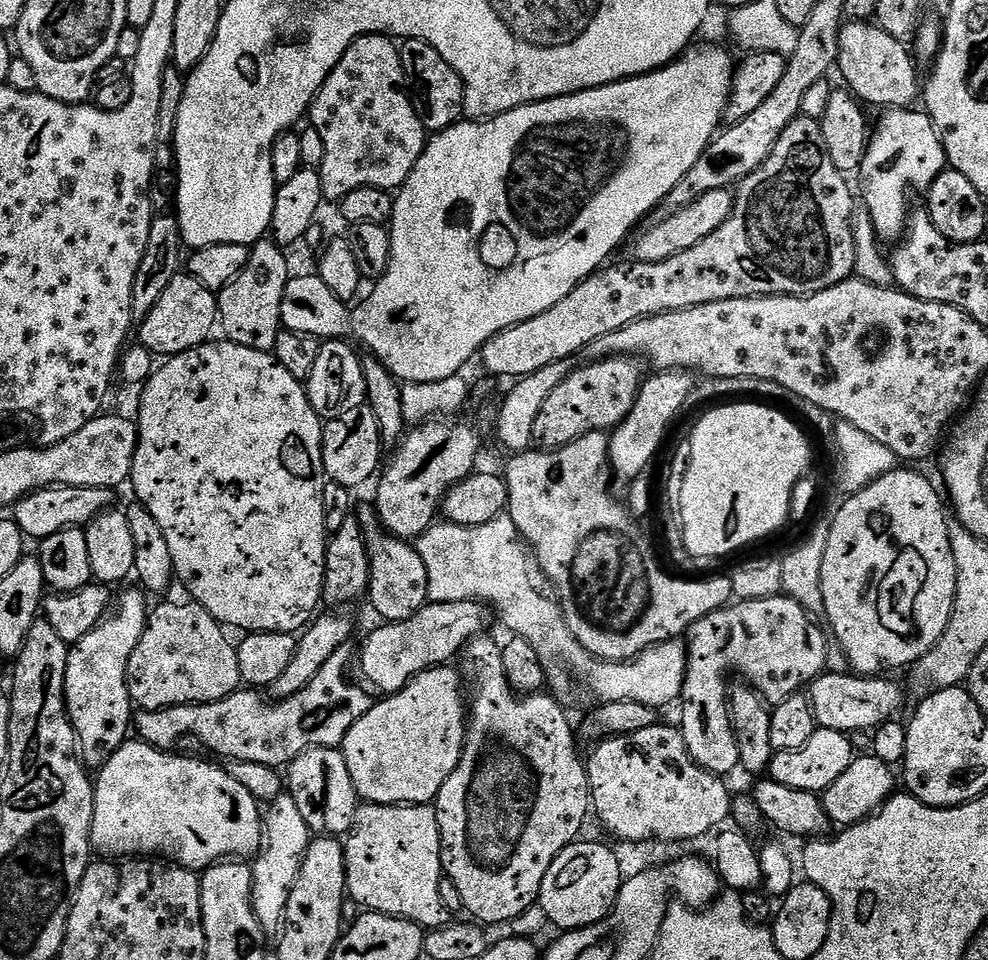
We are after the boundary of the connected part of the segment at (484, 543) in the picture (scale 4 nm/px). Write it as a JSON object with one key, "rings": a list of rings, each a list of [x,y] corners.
{"rings":[[[505,514],[493,518],[490,522],[482,522],[482,526],[458,526],[447,522],[433,523],[432,527],[415,541],[414,547],[426,566],[426,582],[428,583],[428,599],[433,604],[442,602],[466,602],[474,600],[500,611],[500,620],[515,635],[526,638],[534,650],[538,650],[538,658],[542,658],[546,669],[546,680],[551,691],[556,694],[568,692],[572,688],[572,680],[568,677],[567,668],[577,672],[588,683],[588,688],[597,696],[597,701],[605,704],[614,702],[642,702],[642,706],[650,706],[663,710],[667,704],[677,703],[680,692],[684,688],[686,666],[688,665],[688,645],[683,639],[667,640],[647,648],[642,655],[632,660],[597,660],[570,634],[564,621],[560,605],[555,599],[544,600],[540,592],[532,589],[532,572],[528,569],[530,556],[522,543],[518,526]]]}

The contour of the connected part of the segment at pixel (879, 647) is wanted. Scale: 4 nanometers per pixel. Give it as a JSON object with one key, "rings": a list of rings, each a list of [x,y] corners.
{"rings":[[[897,466],[894,471],[890,474],[886,474],[882,478],[878,478],[874,482],[870,482],[870,486],[866,486],[866,490],[862,490],[858,494],[854,494],[853,496],[847,497],[843,501],[844,505],[840,508],[840,513],[835,513],[832,516],[832,525],[830,526],[830,538],[826,542],[826,558],[822,562],[822,598],[824,599],[824,611],[823,615],[825,617],[828,616],[828,622],[832,626],[831,635],[834,637],[836,635],[835,643],[839,645],[839,647],[844,649],[846,655],[848,655],[848,662],[853,673],[866,676],[869,678],[879,677],[881,674],[892,674],[892,671],[895,668],[904,668],[907,669],[909,666],[916,664],[921,660],[925,654],[934,646],[934,642],[938,642],[938,638],[942,638],[942,634],[946,630],[946,626],[950,622],[950,614],[954,610],[954,598],[956,597],[956,567],[954,566],[954,550],[950,550],[950,534],[948,533],[948,522],[949,517],[947,515],[944,516],[944,504],[945,501],[942,499],[940,501],[940,496],[936,493],[936,488],[931,484],[930,481],[927,480],[926,477],[923,476],[920,472],[911,472],[911,467],[908,466]]]}

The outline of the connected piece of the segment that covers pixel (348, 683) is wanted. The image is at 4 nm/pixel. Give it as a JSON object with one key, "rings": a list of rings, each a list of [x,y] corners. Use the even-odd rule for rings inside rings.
{"rings":[[[346,643],[334,650],[334,654],[330,654],[330,659],[326,661],[326,666],[322,666],[322,670],[318,670],[318,674],[310,678],[308,685],[290,698],[273,702],[259,691],[237,690],[226,698],[209,704],[179,704],[173,708],[160,708],[149,712],[140,710],[134,716],[135,735],[144,743],[165,750],[175,749],[175,744],[183,736],[193,736],[202,747],[209,748],[216,756],[221,756],[216,757],[221,761],[258,762],[261,766],[270,766],[277,770],[287,769],[292,760],[298,758],[298,754],[311,748],[340,748],[354,722],[361,720],[374,703],[373,697],[368,697],[367,687],[359,688],[354,681],[348,680],[348,667],[351,664],[353,667],[354,664],[352,647],[351,643]]]}

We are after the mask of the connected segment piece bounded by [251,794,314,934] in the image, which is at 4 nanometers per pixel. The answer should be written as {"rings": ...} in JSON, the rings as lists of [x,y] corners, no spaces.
{"rings":[[[281,794],[277,800],[271,801],[263,813],[264,842],[255,857],[252,869],[252,905],[256,917],[265,933],[272,934],[284,923],[286,902],[290,898],[290,890],[300,877],[300,867],[308,849],[308,843],[314,839],[314,833],[306,826],[306,818],[294,806],[294,798]]]}

